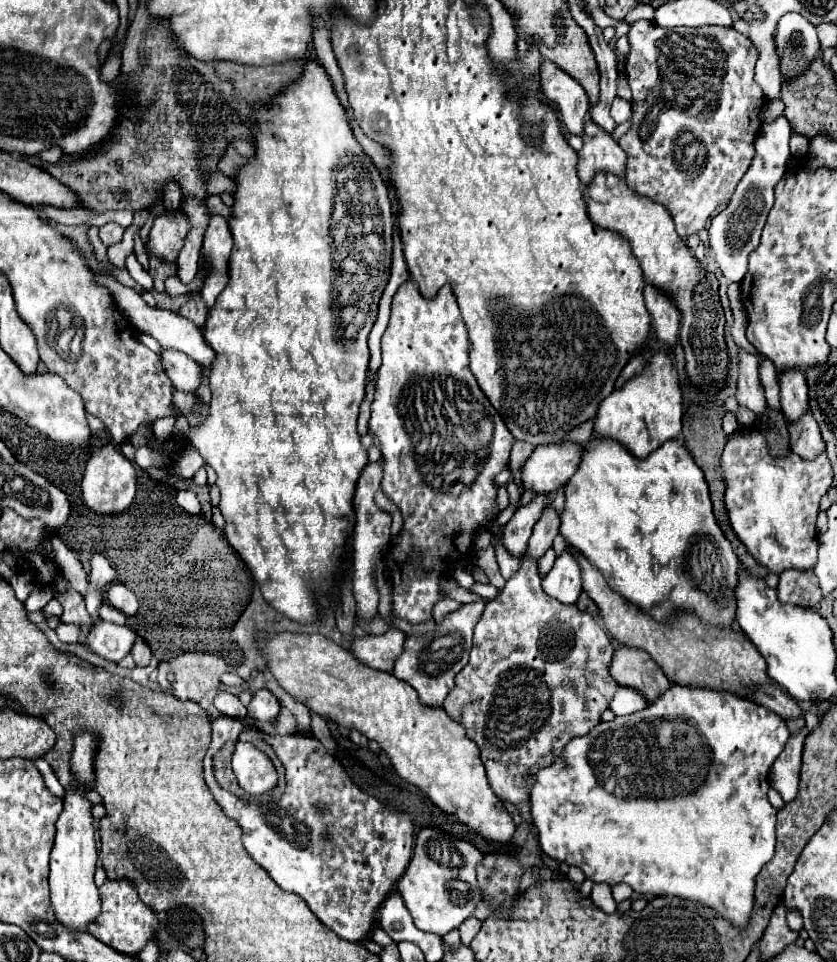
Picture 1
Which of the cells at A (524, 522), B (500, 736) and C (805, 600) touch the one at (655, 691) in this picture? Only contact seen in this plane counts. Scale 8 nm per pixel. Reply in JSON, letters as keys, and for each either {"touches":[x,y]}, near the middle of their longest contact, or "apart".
{"A":"apart","B":{"touches":[609,668]},"C":"apart"}

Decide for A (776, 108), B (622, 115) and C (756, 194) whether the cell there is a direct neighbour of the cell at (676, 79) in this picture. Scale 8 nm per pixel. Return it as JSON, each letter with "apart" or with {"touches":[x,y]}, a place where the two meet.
{"A":{"touches":[760,111]},"B":{"touches":[631,108]},"C":{"touches":[748,167]}}

